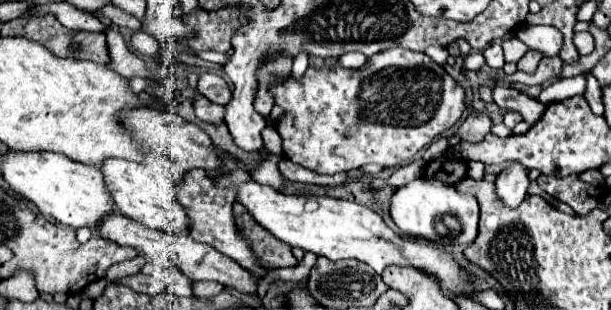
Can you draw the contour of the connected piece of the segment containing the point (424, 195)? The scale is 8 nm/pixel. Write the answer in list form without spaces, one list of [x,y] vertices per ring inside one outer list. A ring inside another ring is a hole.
[[[415,179],[403,187],[399,187],[391,201],[389,201],[389,215],[393,219],[393,223],[407,235],[413,237],[423,237],[427,241],[441,241],[437,229],[435,229],[435,221],[441,219],[445,213],[451,213],[453,217],[459,219],[461,230],[457,237],[451,237],[451,241],[455,245],[469,245],[475,241],[477,237],[477,221],[479,221],[479,205],[477,199],[469,193],[459,193],[453,185],[445,185],[439,179]]]

